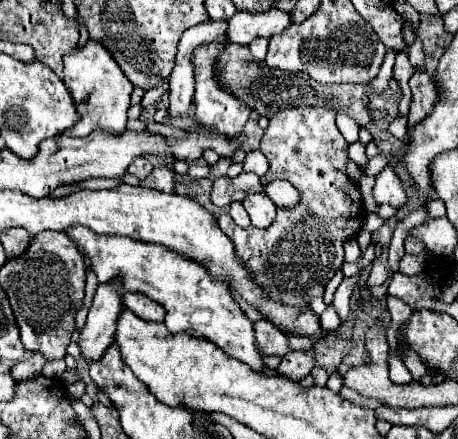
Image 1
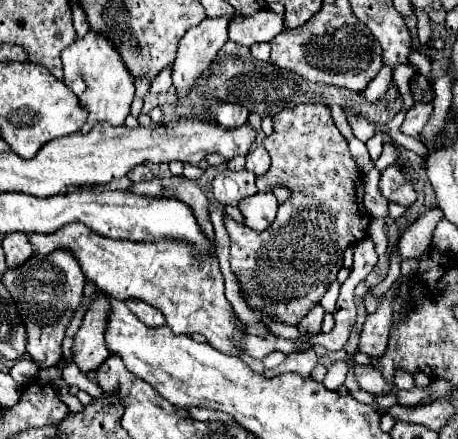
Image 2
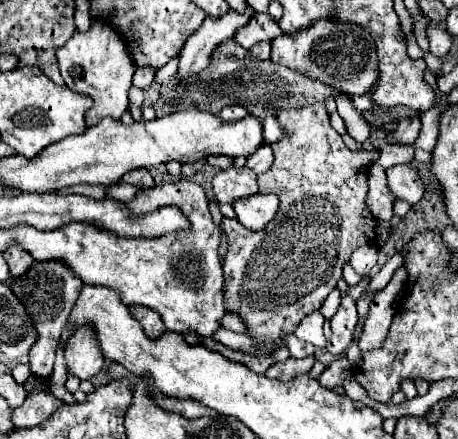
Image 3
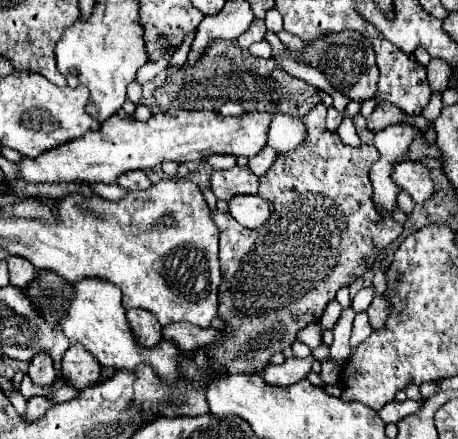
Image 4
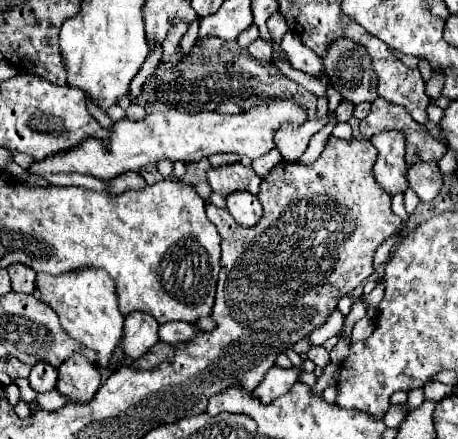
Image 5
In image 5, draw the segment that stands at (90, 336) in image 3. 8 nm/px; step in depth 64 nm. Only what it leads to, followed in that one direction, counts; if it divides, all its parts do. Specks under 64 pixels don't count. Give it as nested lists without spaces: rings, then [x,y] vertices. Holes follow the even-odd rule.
[[[74,352],[58,368],[56,388],[76,402],[86,402],[100,388],[100,368],[92,364],[84,354]]]

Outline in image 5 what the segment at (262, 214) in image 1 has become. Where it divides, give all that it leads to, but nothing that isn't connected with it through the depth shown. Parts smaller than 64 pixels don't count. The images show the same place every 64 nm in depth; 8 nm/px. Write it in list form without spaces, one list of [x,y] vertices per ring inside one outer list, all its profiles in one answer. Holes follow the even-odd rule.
[[[232,192],[226,198],[226,206],[240,226],[256,226],[264,212],[258,196],[250,192]]]

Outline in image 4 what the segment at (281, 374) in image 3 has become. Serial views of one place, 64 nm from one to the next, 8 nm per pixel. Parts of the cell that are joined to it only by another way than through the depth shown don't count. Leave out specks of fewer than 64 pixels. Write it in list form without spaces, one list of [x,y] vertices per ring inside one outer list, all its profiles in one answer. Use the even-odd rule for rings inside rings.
[[[308,356],[304,360],[298,360],[298,358],[292,358],[292,360],[286,360],[284,364],[278,364],[278,366],[268,366],[264,370],[264,380],[268,380],[268,384],[272,386],[290,386],[302,378],[308,376],[308,372],[311,372],[314,358]]]

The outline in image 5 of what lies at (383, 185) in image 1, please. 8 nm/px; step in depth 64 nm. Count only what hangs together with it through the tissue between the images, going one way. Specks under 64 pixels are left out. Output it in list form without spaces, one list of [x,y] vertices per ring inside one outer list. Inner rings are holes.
[[[420,162],[410,164],[406,168],[406,180],[410,188],[416,192],[420,202],[430,202],[442,188],[442,176],[436,162]]]

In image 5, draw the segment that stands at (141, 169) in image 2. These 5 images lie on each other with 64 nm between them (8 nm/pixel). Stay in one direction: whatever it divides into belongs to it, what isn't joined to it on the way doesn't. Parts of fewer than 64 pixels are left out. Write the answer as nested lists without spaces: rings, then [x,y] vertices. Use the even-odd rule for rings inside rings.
[[[126,172],[126,174],[116,176],[116,180],[110,180],[108,186],[110,186],[110,190],[112,190],[114,194],[120,194],[120,192],[144,188],[144,186],[146,186],[146,180],[144,180],[138,172]]]

